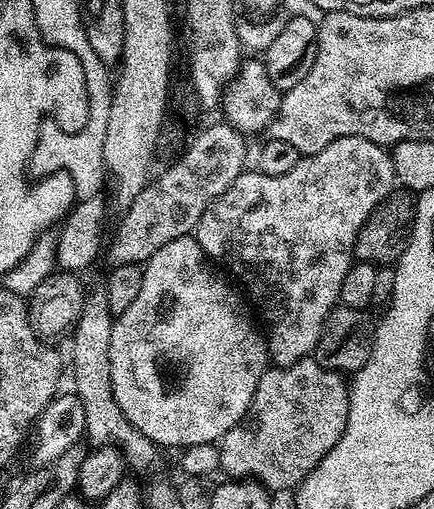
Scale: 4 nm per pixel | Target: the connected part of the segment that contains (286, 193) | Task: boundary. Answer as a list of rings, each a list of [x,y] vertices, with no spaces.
[[[350,136],[349,138],[337,138],[333,142],[329,142],[329,146],[325,146],[325,150],[321,150],[312,156],[300,158],[297,166],[293,166],[293,170],[289,170],[289,174],[270,176],[269,174],[261,174],[258,170],[243,171],[233,182],[233,186],[229,186],[229,190],[225,190],[225,194],[221,194],[212,202],[205,210],[205,214],[201,214],[193,233],[195,241],[201,246],[204,257],[228,256],[235,263],[235,268],[239,271],[244,286],[251,291],[251,296],[255,299],[255,304],[259,307],[264,322],[267,323],[265,339],[269,360],[272,365],[287,368],[290,364],[295,364],[299,360],[308,359],[314,353],[317,342],[321,338],[321,330],[325,326],[329,314],[339,304],[341,282],[348,270],[351,269],[357,234],[361,230],[365,218],[369,218],[369,214],[393,191],[396,184],[390,151],[384,145],[374,144],[360,136]]]

